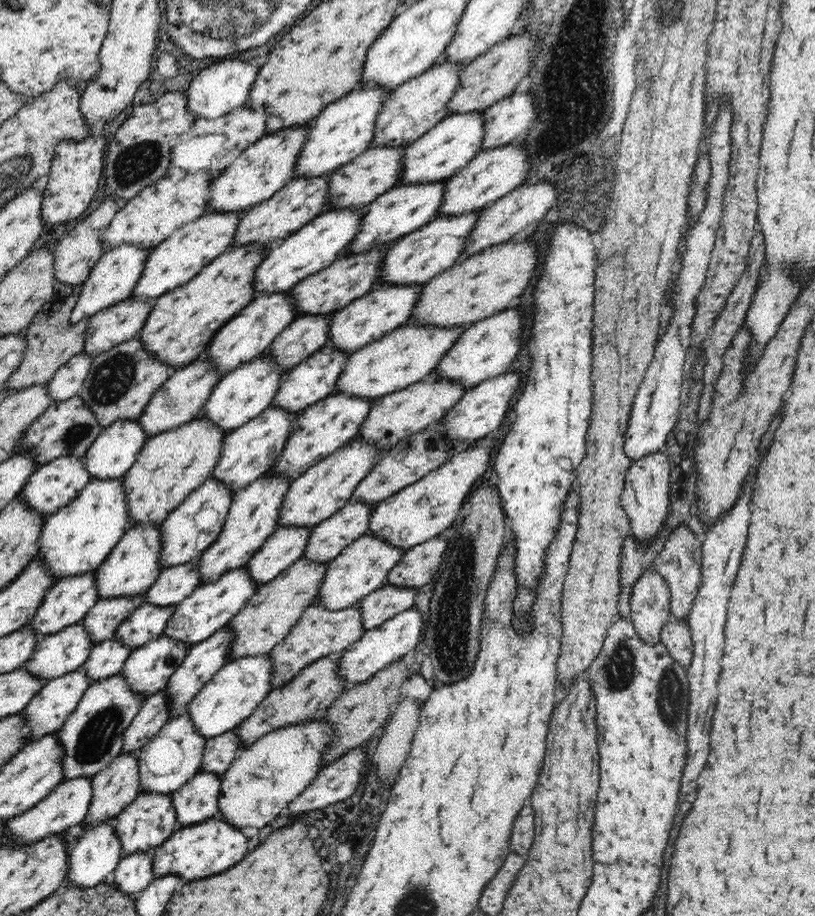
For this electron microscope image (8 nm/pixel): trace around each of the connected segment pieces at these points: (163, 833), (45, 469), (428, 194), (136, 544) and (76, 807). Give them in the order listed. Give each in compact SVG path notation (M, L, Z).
M142 791L139 795L114 819L116 833L123 843L123 853L132 854L138 850L154 850L174 832L178 822L178 811L174 807L170 793L156 791Z
M60 457L43 464L30 478L24 488L20 490L20 496L31 505L31 508L45 515L52 515L60 509L68 507L84 490L84 486L92 480L92 473L82 461L82 457Z
M447 180L402 183L377 196L374 202L366 206L366 215L362 218L362 230L354 238L354 242L346 248L346 254L364 252L372 245L394 242L432 222L437 217L442 200L446 196Z
M140 523L130 527L96 570L100 598L146 593L163 571L162 550L164 543L162 543L162 529L159 523Z
M84 776L66 778L48 796L40 800L40 804L36 804L34 808L26 810L20 816L6 819L5 841L20 839L21 844L26 844L28 841L35 841L52 833L76 829L84 822L84 818L86 818L86 814L90 810L92 798L94 798L92 778Z

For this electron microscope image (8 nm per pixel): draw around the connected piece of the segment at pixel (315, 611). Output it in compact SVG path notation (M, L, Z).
M317 599L304 611L298 622L285 638L276 644L269 652L274 663L274 674L272 674L272 688L285 685L292 680L307 664L314 662L317 658L326 655L340 655L350 645L361 640L366 632L362 607L359 603L343 609L328 609L324 603Z

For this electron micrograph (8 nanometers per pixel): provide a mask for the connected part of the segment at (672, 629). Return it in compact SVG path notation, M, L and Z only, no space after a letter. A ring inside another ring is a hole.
M671 620L660 632L662 644L667 648L672 660L682 668L690 668L692 664L693 641L687 620Z

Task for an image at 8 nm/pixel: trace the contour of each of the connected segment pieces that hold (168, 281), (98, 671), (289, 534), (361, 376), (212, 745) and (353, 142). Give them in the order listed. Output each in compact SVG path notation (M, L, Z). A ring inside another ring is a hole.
M210 210L204 216L176 229L164 242L152 250L152 254L146 260L142 278L138 280L136 288L132 290L132 295L154 301L173 288L192 280L204 266L232 247L240 220L245 213L246 211Z
M119 638L104 640L95 644L88 660L80 669L84 669L94 682L117 675L124 668L126 660L130 658L134 649L125 642L121 642Z
M280 525L269 535L262 548L246 564L258 586L272 580L304 557L310 532L312 527L309 526Z
M406 322L396 330L354 351L343 376L340 376L335 392L344 392L375 401L376 397L387 396L410 384L422 381L425 376L435 372L440 360L458 342L466 327L466 325L440 326Z
M237 727L220 733L220 736L207 738L201 769L222 776L230 768L238 750L241 748L243 748L242 739L240 739Z
M362 83L324 108L308 130L308 140L298 158L296 176L313 177L334 173L372 146L378 114L382 112L390 94L392 90L384 85Z

